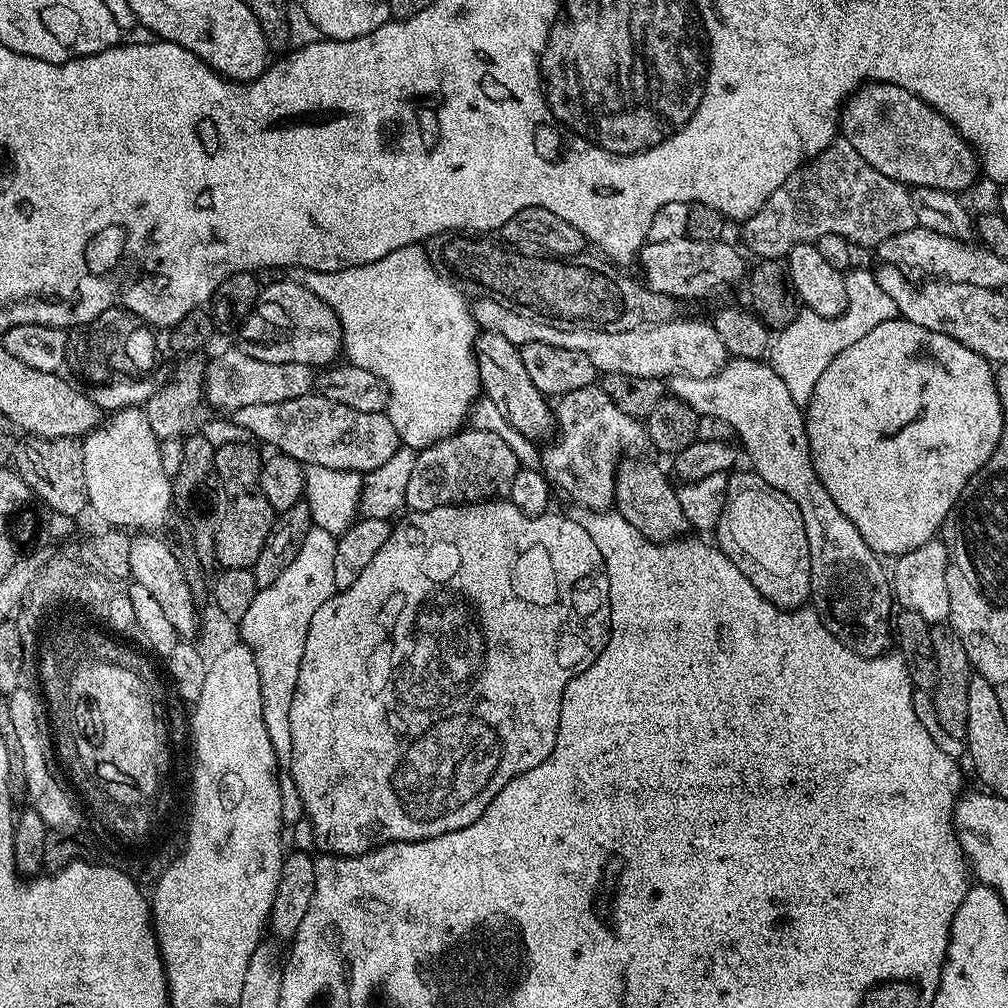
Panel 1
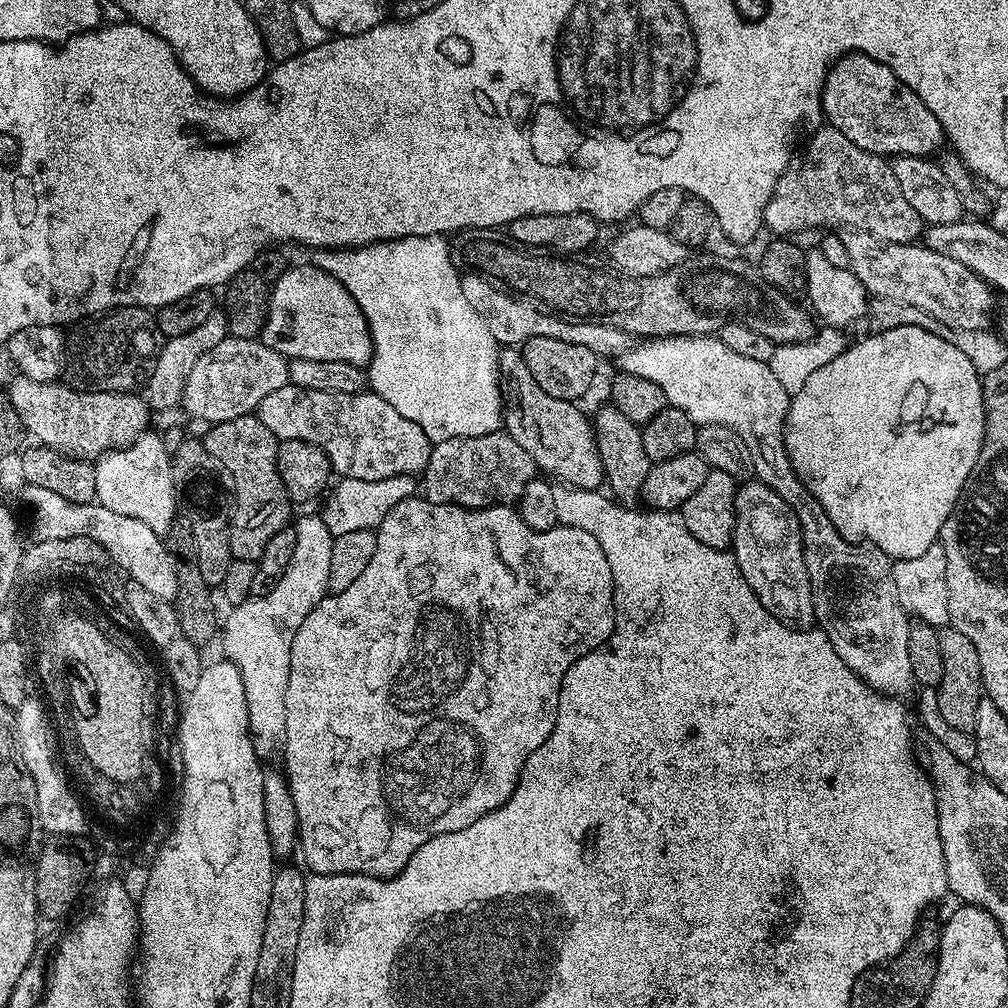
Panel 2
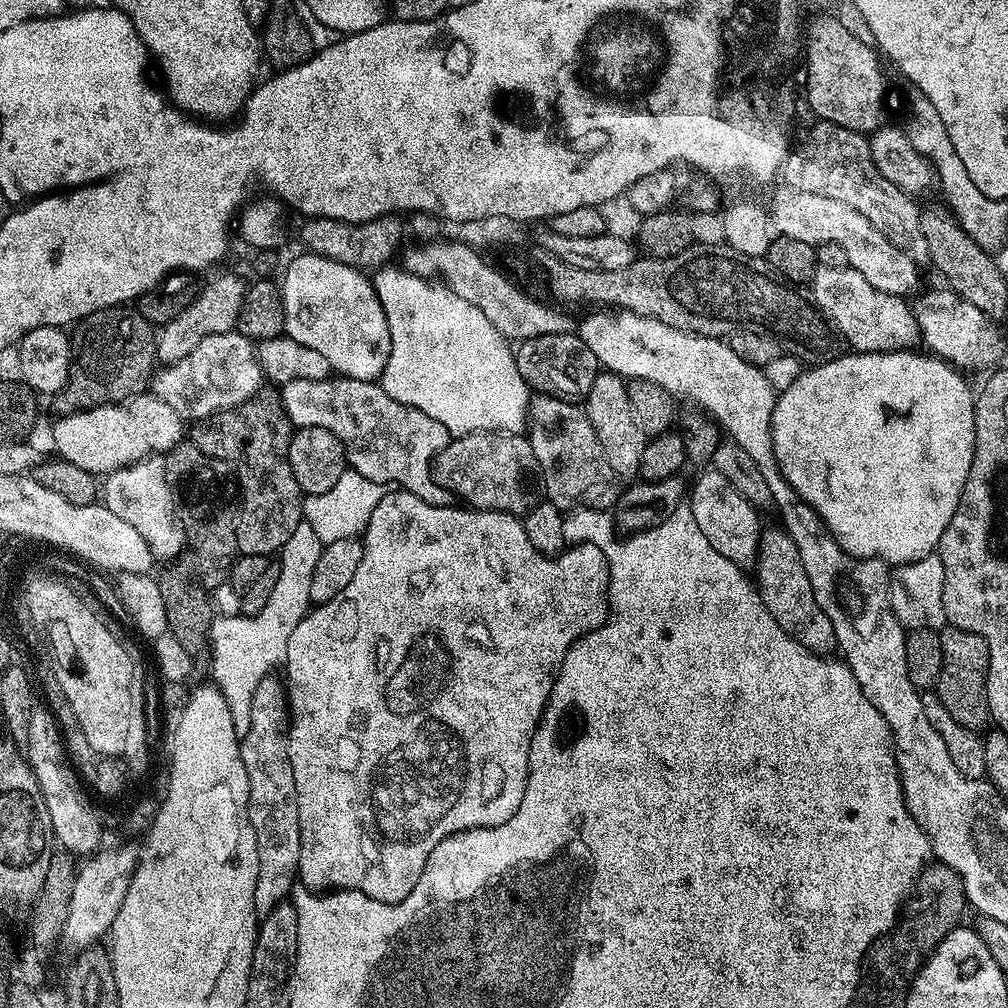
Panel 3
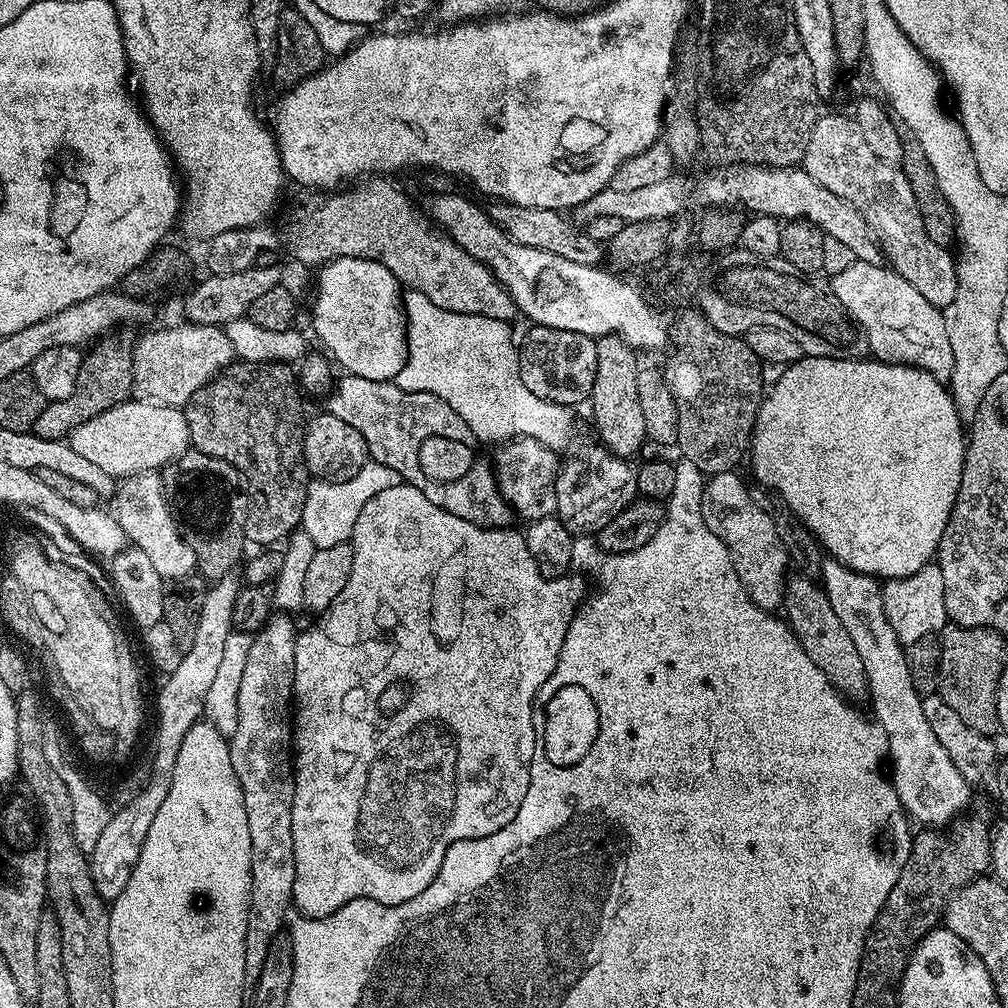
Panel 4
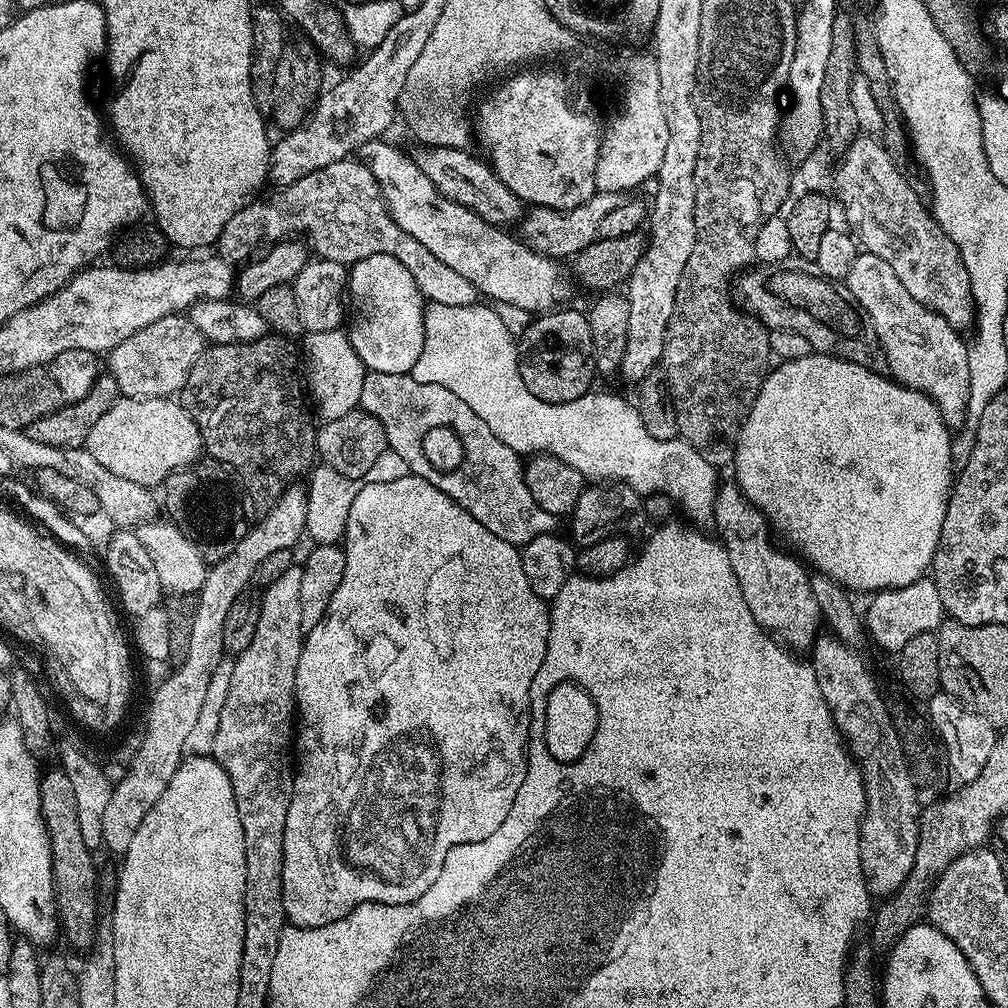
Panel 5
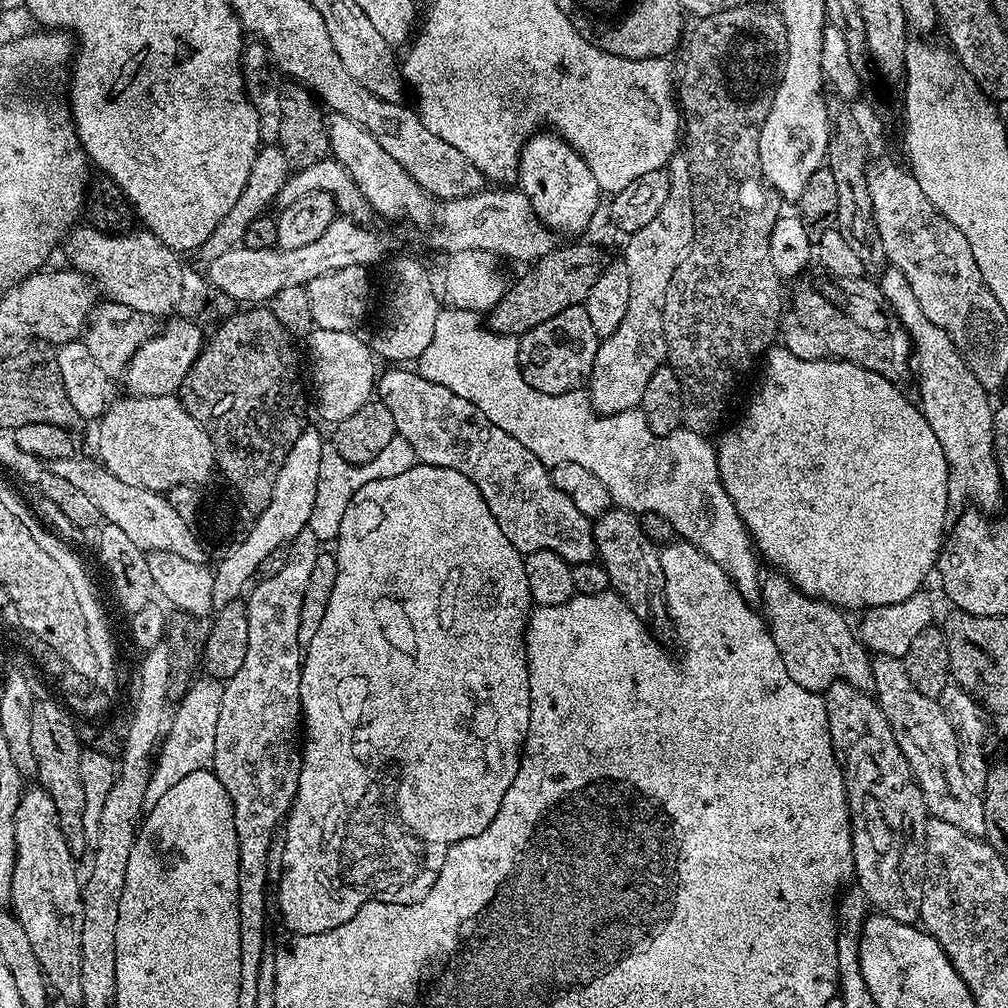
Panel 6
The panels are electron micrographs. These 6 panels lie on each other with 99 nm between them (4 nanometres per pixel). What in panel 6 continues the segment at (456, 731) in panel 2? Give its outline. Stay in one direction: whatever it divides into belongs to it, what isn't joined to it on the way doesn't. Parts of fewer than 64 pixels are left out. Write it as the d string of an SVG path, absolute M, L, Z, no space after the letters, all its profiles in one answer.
M418 462L412 468L401 467L386 478L366 482L366 486L350 498L350 506L346 506L346 514L342 514L334 555L338 562L334 591L330 593L326 614L318 625L318 634L310 638L302 652L300 777L296 797L282 828L284 871L278 890L274 892L285 926L289 933L298 936L334 930L342 926L342 922L350 922L362 905L375 899L387 904L417 904L426 898L442 870L442 862L446 862L450 846L474 838L474 834L482 834L482 830L494 822L494 814L498 814L502 802L508 798L510 782L514 782L514 774L518 774L524 733L530 726L530 678L524 631L528 628L528 613L534 605L526 582L524 556L514 550L506 534L498 530L490 506L486 506L478 486L474 486L466 474Z

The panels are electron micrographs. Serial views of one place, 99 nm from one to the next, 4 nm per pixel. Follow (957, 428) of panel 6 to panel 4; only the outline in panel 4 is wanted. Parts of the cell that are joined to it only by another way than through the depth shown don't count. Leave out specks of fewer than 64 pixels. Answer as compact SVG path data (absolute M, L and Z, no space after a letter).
M857 260L849 266L848 269L842 270L842 274L831 277L830 287L831 295L836 297L836 301L841 308L848 313L849 317L858 325L862 333L862 340L868 343L868 348L875 359L881 360L884 364L905 364L911 368L921 368L934 378L948 382L952 379L952 367L954 366L954 350L950 350L950 334L946 334L946 322L944 313L941 309L934 307L902 274L893 272L891 267L870 262Z

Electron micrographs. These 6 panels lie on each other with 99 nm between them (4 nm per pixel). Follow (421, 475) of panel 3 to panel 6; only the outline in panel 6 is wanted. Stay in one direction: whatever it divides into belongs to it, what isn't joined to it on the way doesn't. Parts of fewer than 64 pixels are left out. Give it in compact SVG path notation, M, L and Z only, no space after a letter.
M404 366L389 368L389 372L379 373L378 398L394 414L397 433L410 442L419 463L466 474L490 506L498 530L521 554L552 550L570 565L590 564L597 559L593 521L554 486L549 465L526 450L518 438L510 438L506 430L491 424L478 406L458 398L454 390L422 378L419 371L407 372Z

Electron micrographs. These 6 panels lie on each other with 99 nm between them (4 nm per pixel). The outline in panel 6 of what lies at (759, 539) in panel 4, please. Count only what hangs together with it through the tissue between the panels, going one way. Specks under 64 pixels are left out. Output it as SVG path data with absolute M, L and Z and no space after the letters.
M765 575L760 581L760 604L768 633L772 635L774 646L778 646L782 666L786 666L786 674L790 674L798 686L811 692L823 693L835 680L844 680L855 688L871 689L872 666L869 657L853 625L851 628L843 616L845 613L825 600L807 596L794 587L788 577L771 575Z

